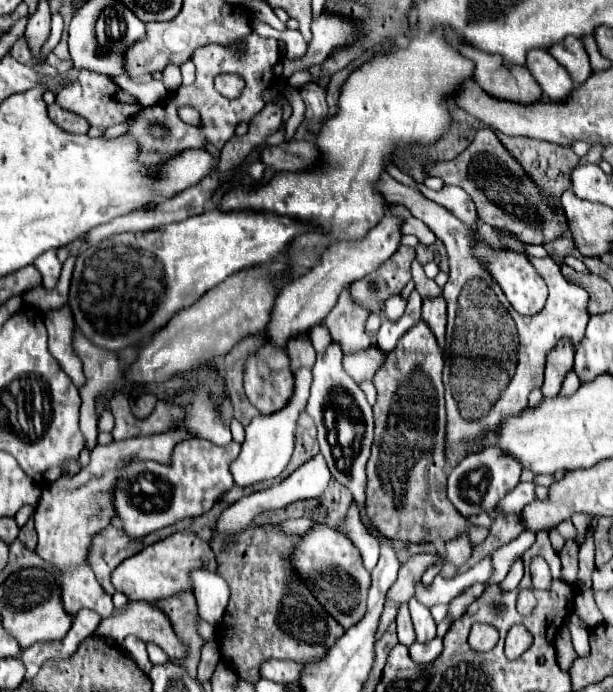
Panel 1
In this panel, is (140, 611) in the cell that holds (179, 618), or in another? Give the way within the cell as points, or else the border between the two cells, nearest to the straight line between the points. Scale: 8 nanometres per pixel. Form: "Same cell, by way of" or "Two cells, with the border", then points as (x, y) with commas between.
Two cells, with the border (151, 603), (152, 606), (155, 606), (167, 616), (177, 636)

